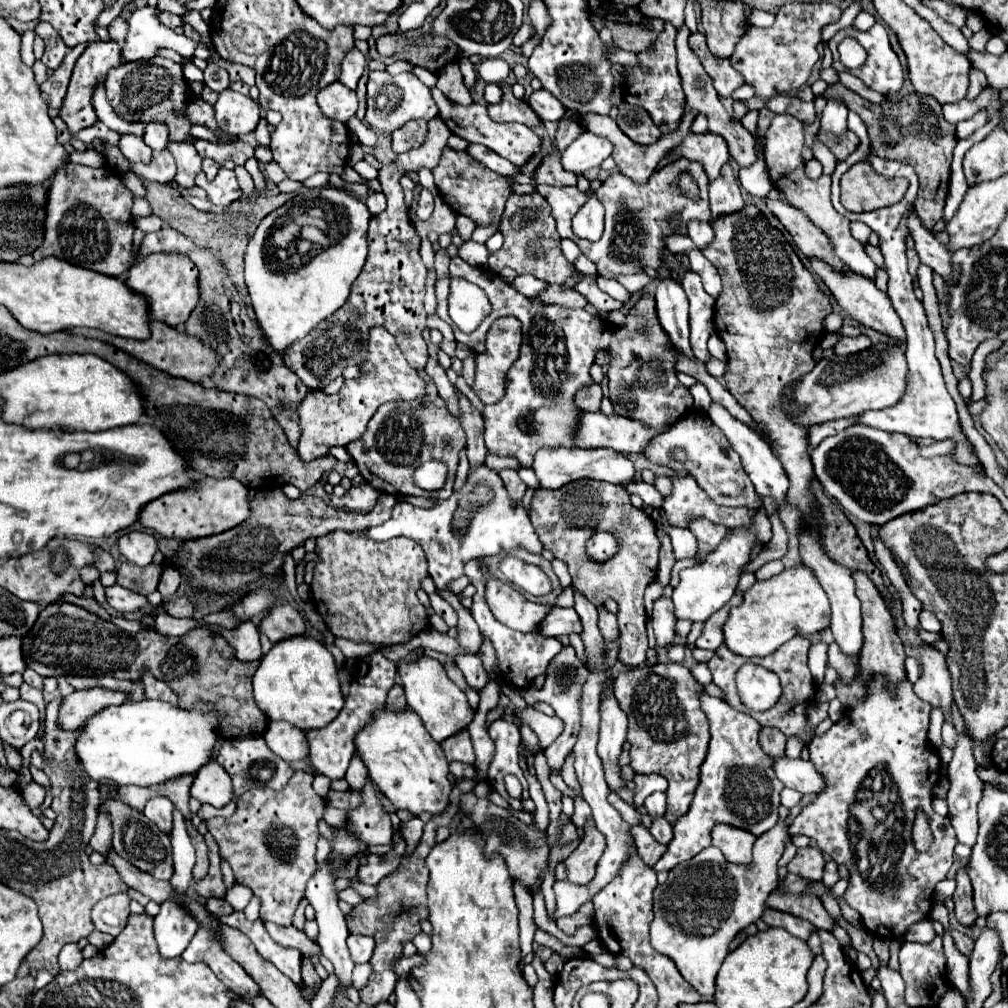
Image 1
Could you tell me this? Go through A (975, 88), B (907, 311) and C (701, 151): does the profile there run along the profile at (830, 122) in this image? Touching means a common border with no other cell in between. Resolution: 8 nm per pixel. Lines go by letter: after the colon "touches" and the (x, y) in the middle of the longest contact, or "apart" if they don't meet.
A: apart
B: touches (846, 121)
C: apart

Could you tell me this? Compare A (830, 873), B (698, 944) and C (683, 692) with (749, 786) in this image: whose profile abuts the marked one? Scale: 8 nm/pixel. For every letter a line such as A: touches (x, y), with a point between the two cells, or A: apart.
A: apart
B: touches (689, 859)
C: touches (705, 754)

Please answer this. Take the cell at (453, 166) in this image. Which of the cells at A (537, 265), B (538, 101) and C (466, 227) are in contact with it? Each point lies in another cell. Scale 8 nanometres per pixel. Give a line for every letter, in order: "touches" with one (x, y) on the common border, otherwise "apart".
A: touches (504, 208)
B: apart
C: touches (468, 217)

